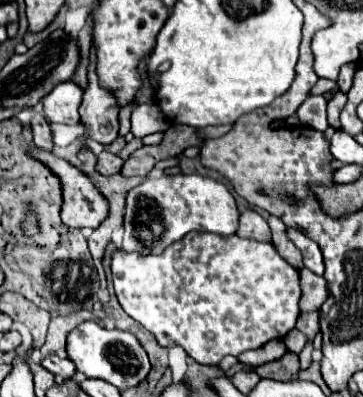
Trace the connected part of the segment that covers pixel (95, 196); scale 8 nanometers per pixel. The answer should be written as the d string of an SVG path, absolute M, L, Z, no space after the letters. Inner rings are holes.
M30 146L28 156L36 158L38 162L44 162L44 166L48 166L48 170L52 170L52 174L56 174L56 178L60 178L60 186L62 186L62 222L66 226L72 226L72 228L98 228L100 222L108 216L108 202L98 192L98 188L92 184L92 180L84 172L80 172L76 166L68 164L66 160L62 160L62 158L54 156L52 152L46 152L38 146Z

